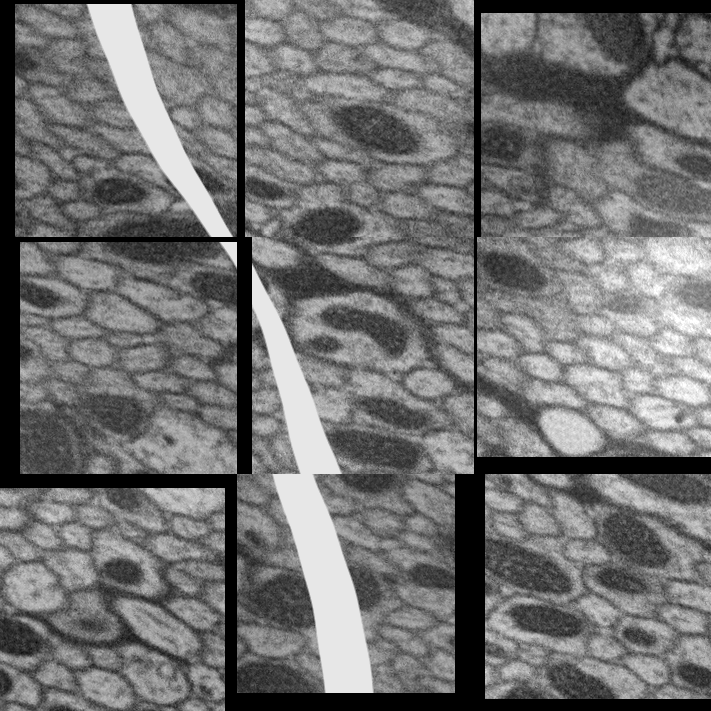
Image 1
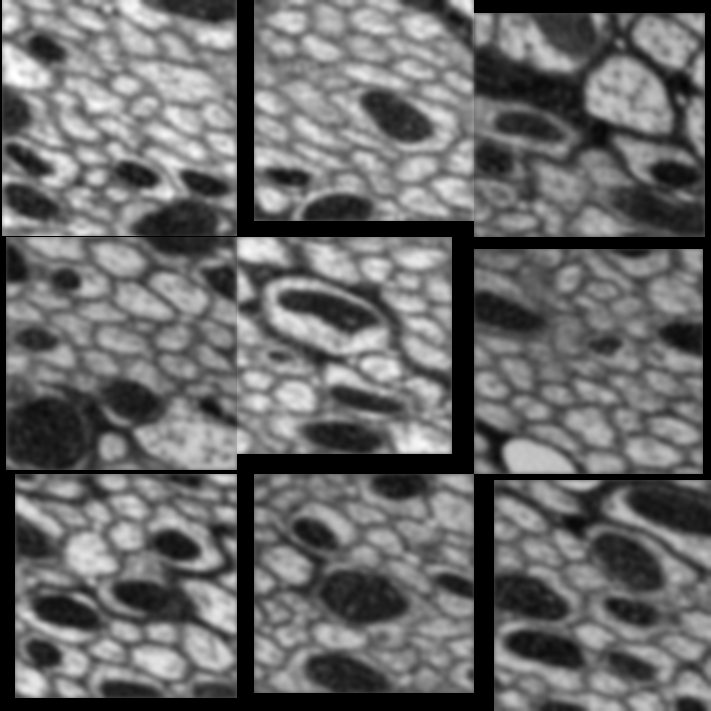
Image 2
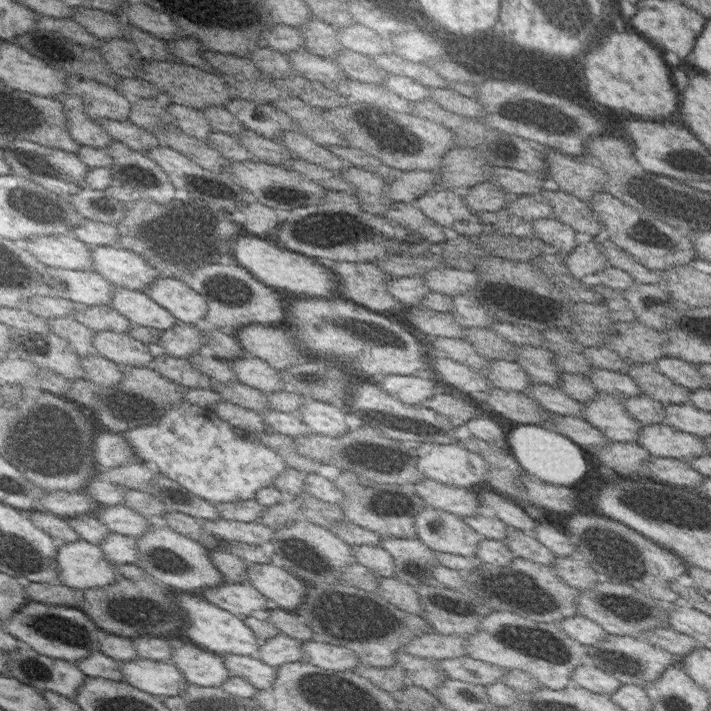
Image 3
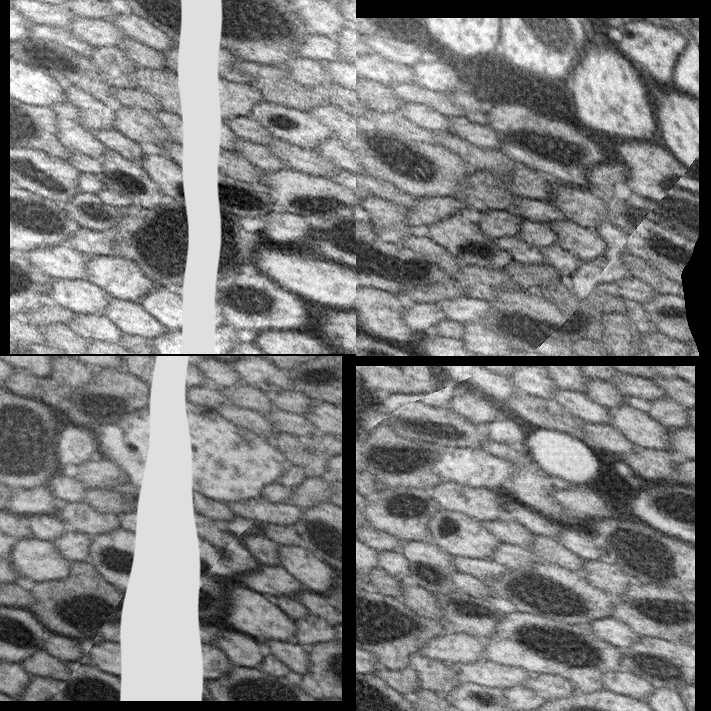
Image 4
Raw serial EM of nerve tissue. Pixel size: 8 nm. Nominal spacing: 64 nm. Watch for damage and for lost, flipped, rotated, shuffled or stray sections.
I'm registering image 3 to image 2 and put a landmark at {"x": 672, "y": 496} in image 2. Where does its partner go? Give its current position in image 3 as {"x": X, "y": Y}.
{"x": 653, "y": 490}

